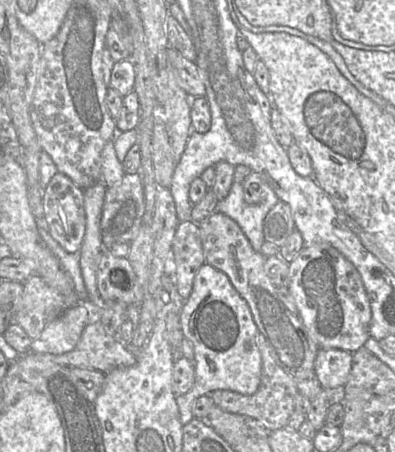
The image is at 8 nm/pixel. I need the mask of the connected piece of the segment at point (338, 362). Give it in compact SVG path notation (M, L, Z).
M320 348L314 362L314 374L323 389L344 386L352 366L353 353L337 348Z

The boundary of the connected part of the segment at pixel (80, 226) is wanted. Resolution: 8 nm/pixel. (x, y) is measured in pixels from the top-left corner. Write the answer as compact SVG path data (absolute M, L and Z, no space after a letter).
M56 173L44 187L43 211L50 236L65 251L79 252L86 231L83 189Z

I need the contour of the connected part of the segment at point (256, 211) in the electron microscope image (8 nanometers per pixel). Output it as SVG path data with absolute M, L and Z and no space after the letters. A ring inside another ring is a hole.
M234 182L228 195L216 206L215 212L223 213L235 220L251 245L260 252L266 242L263 235L263 221L272 208L273 202L262 202L251 205L244 200L244 190L241 182Z

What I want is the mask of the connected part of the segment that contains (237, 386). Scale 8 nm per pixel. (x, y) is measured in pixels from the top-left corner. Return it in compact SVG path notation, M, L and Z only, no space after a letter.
M204 263L197 272L189 298L180 311L180 322L184 337L194 350L193 365L195 380L193 387L177 396L179 418L182 425L190 422L193 401L215 390L230 390L241 394L253 394L261 380L261 353L257 346L258 327L247 302L222 271Z

